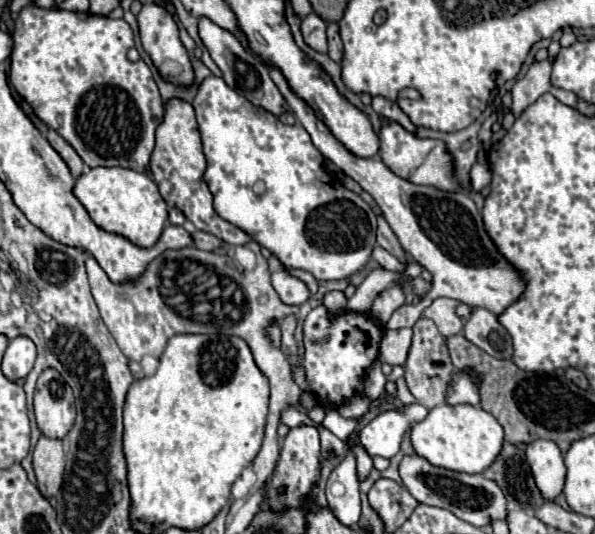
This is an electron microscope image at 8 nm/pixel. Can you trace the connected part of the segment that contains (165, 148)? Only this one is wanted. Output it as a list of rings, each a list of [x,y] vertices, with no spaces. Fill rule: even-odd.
[[[172,99],[166,103],[164,121],[156,129],[156,147],[152,153],[150,171],[154,175],[154,181],[160,187],[160,195],[164,197],[164,201],[170,207],[180,209],[196,229],[212,233],[218,239],[226,241],[228,245],[246,245],[248,241],[252,241],[252,237],[246,231],[228,223],[214,211],[212,193],[208,185],[204,183],[206,157],[202,153],[202,141],[200,141],[196,115],[194,115],[194,109],[180,99]]]

